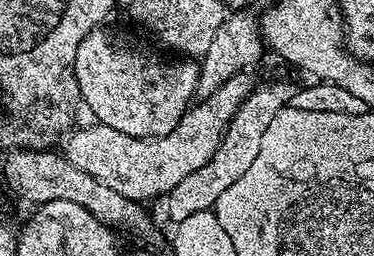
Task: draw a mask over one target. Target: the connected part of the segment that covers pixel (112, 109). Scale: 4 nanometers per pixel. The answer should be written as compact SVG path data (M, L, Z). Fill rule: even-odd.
M96 27L89 35L85 35L85 39L81 39L81 47L77 47L75 74L81 101L92 107L98 124L113 127L113 131L125 131L125 135L134 137L169 135L169 131L177 127L192 104L199 78L198 60L175 60L179 61L162 61L155 53L146 53L131 45L115 45L115 37L107 27Z

